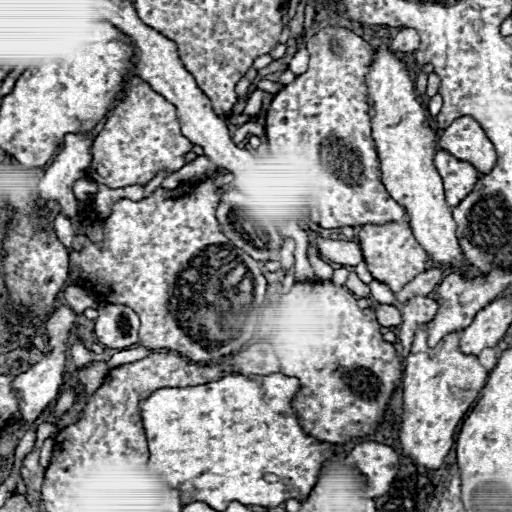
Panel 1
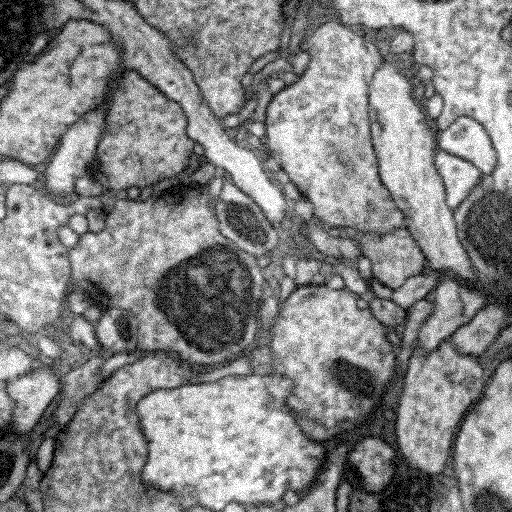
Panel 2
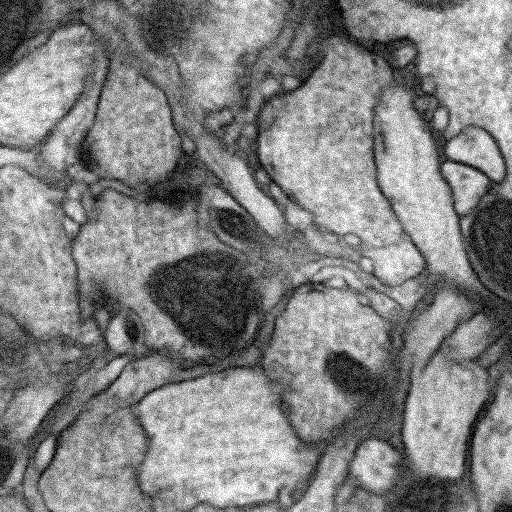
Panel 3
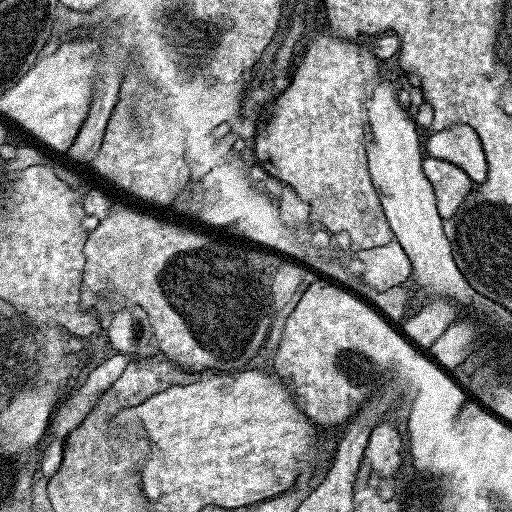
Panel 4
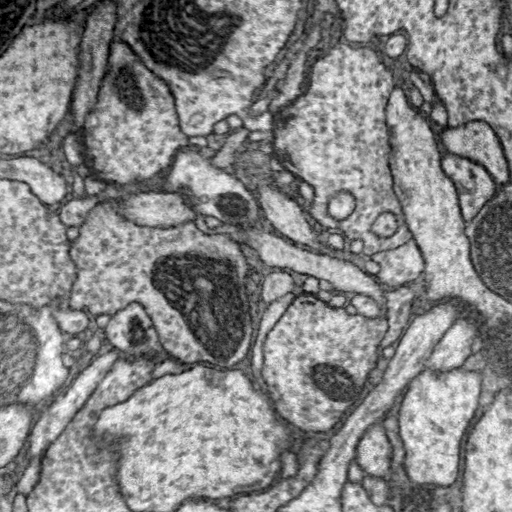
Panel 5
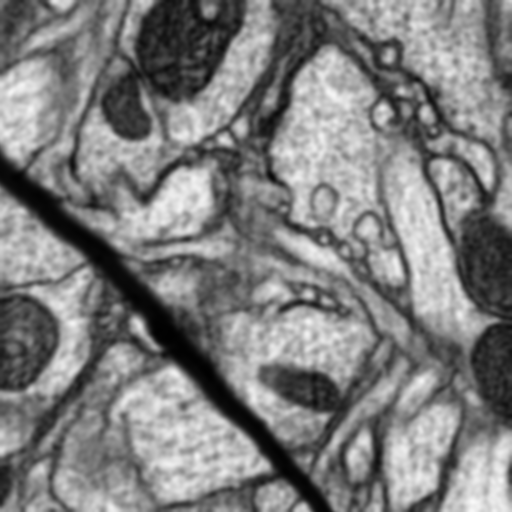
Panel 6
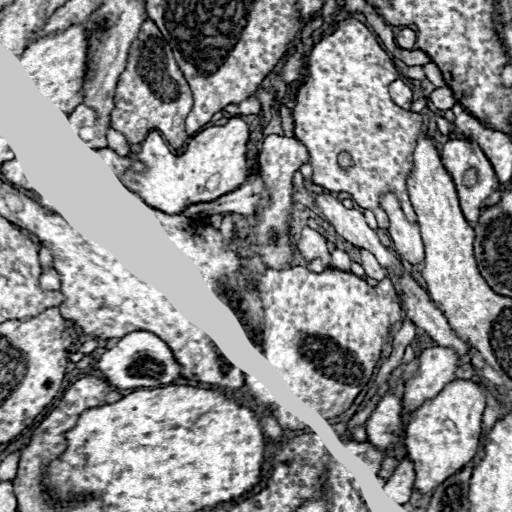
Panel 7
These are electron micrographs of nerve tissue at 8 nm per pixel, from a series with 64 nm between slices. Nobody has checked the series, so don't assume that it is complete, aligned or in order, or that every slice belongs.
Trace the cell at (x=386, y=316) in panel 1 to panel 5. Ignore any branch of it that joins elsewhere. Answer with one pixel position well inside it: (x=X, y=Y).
(x=367, y=307)

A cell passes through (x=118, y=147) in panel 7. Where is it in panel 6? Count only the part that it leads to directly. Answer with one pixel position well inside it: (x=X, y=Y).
(x=78, y=194)

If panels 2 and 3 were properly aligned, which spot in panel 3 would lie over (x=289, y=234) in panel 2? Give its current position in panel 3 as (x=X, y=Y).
(x=285, y=239)

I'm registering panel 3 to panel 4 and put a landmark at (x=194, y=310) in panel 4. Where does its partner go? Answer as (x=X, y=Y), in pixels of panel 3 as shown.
(x=182, y=311)

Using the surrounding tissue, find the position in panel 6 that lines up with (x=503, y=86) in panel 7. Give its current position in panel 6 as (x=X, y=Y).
(x=490, y=100)

